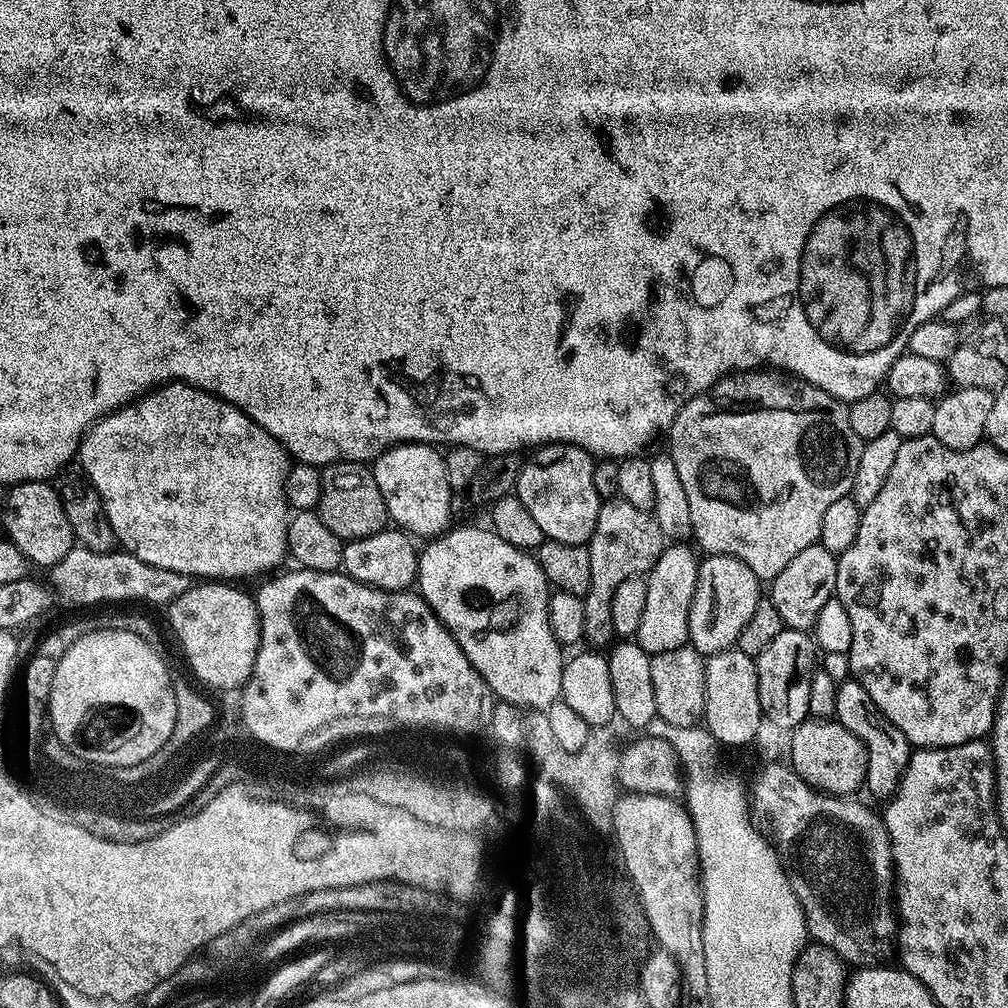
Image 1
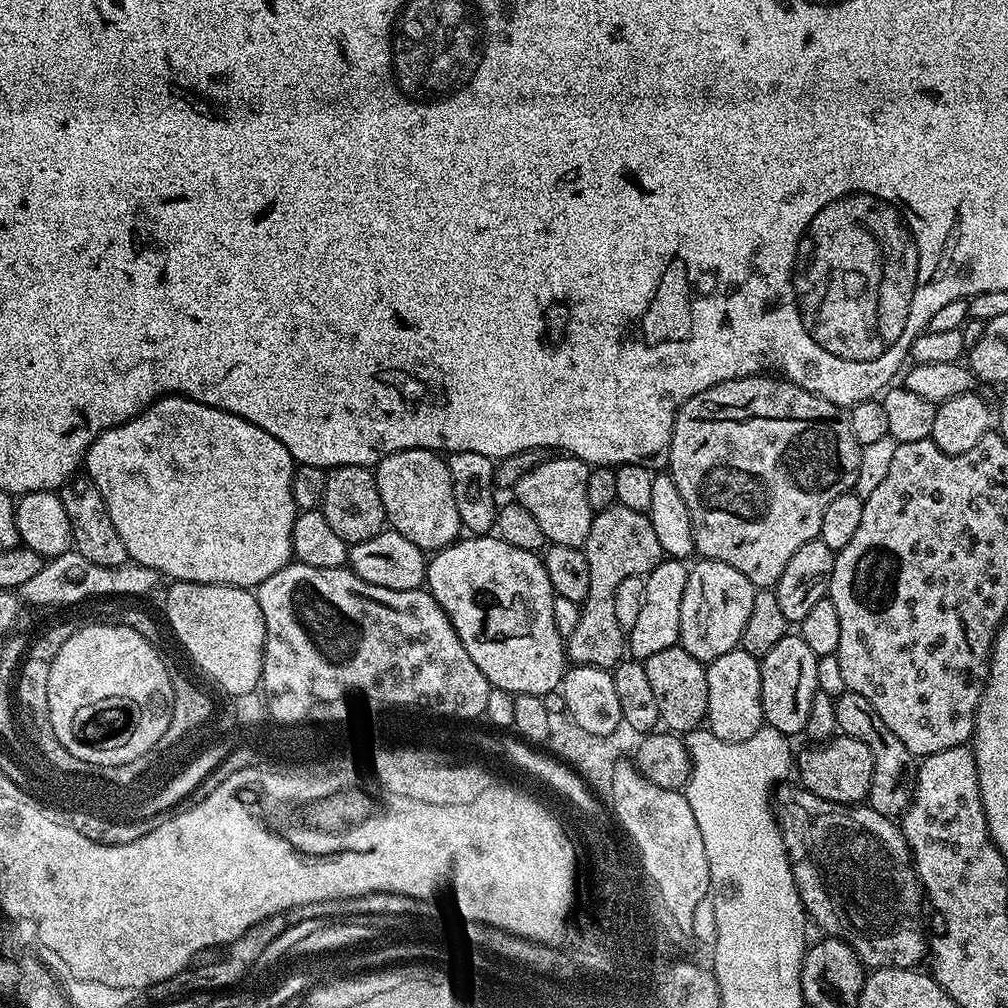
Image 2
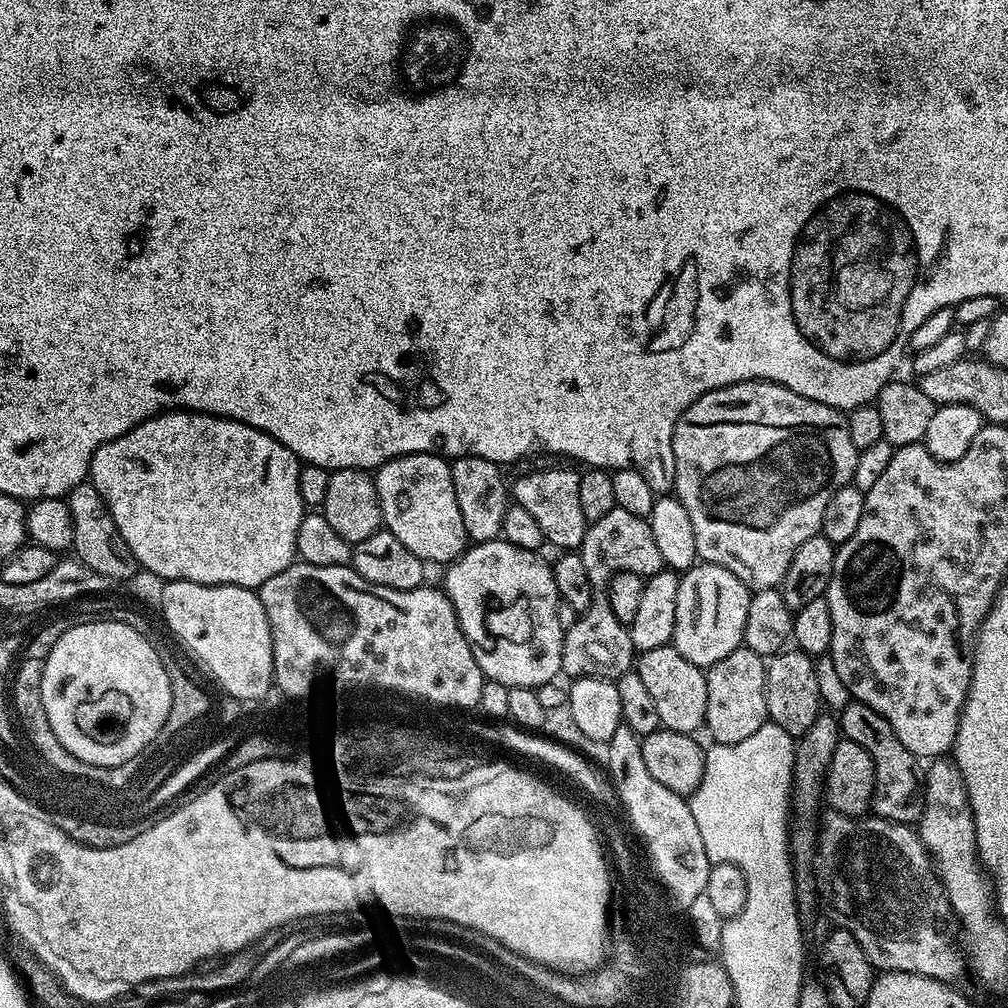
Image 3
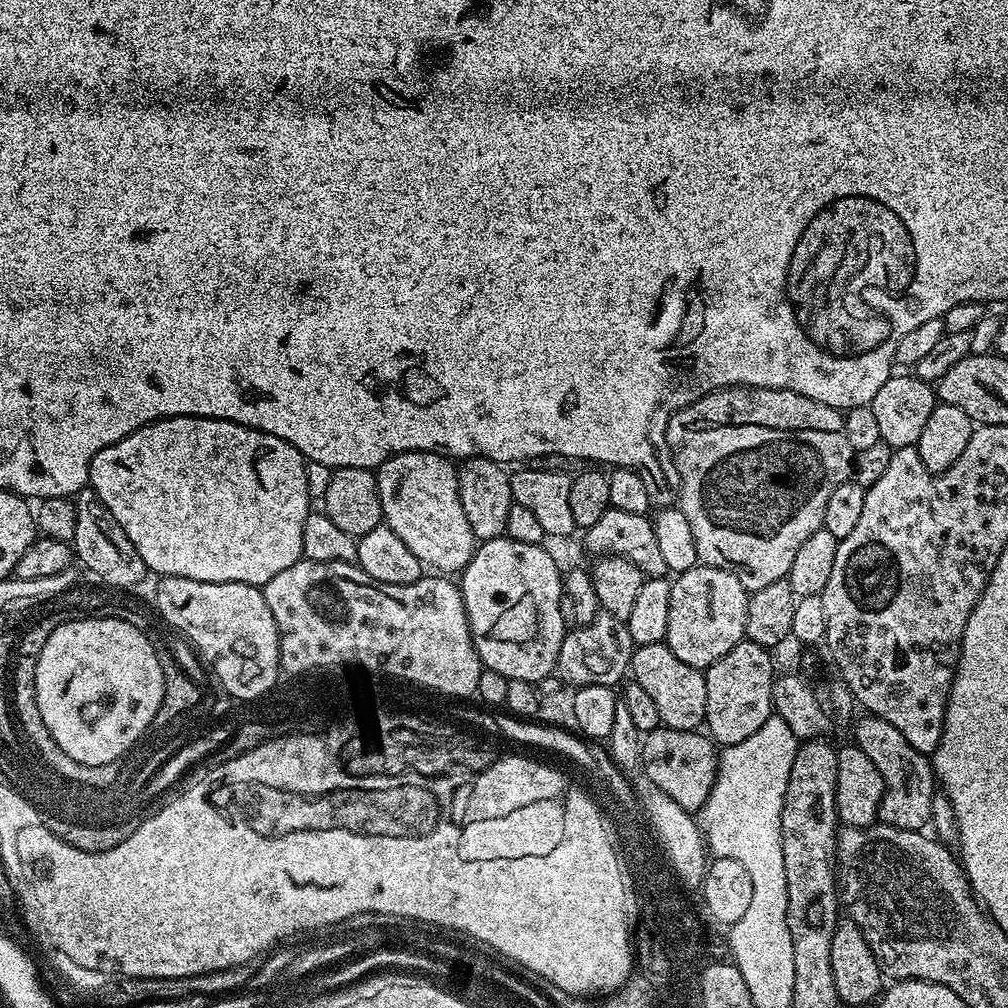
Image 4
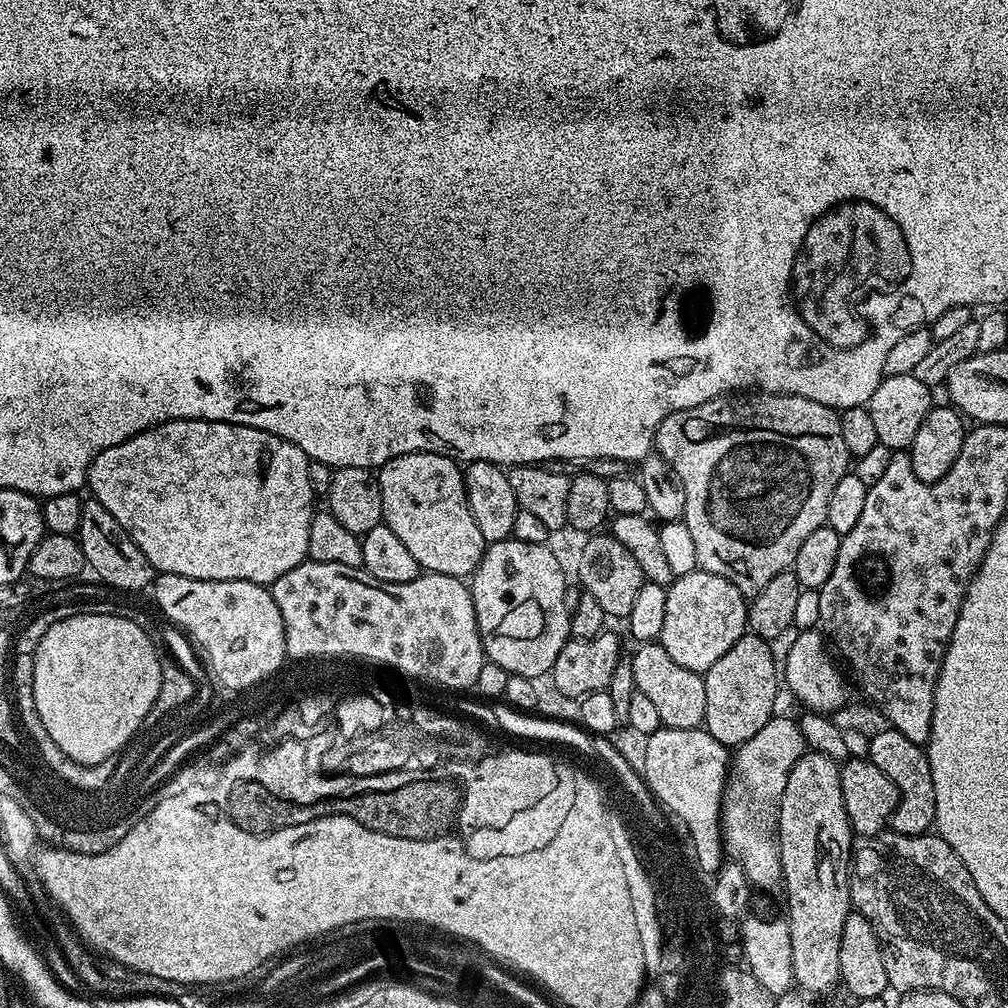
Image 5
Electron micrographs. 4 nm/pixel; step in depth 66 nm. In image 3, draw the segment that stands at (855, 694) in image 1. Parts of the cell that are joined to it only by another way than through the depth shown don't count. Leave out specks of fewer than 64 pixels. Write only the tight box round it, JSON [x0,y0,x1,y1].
[838,702,924,825]

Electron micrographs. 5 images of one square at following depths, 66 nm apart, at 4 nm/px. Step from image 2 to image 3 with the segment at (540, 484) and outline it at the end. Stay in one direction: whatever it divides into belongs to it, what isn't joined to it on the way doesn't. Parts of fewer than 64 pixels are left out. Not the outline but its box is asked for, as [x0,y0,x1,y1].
[510,467,589,550]

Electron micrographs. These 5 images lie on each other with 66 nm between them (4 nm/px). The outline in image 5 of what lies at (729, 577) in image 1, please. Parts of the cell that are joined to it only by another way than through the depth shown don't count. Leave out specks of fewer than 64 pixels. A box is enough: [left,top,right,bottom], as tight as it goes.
[659,570,749,674]

